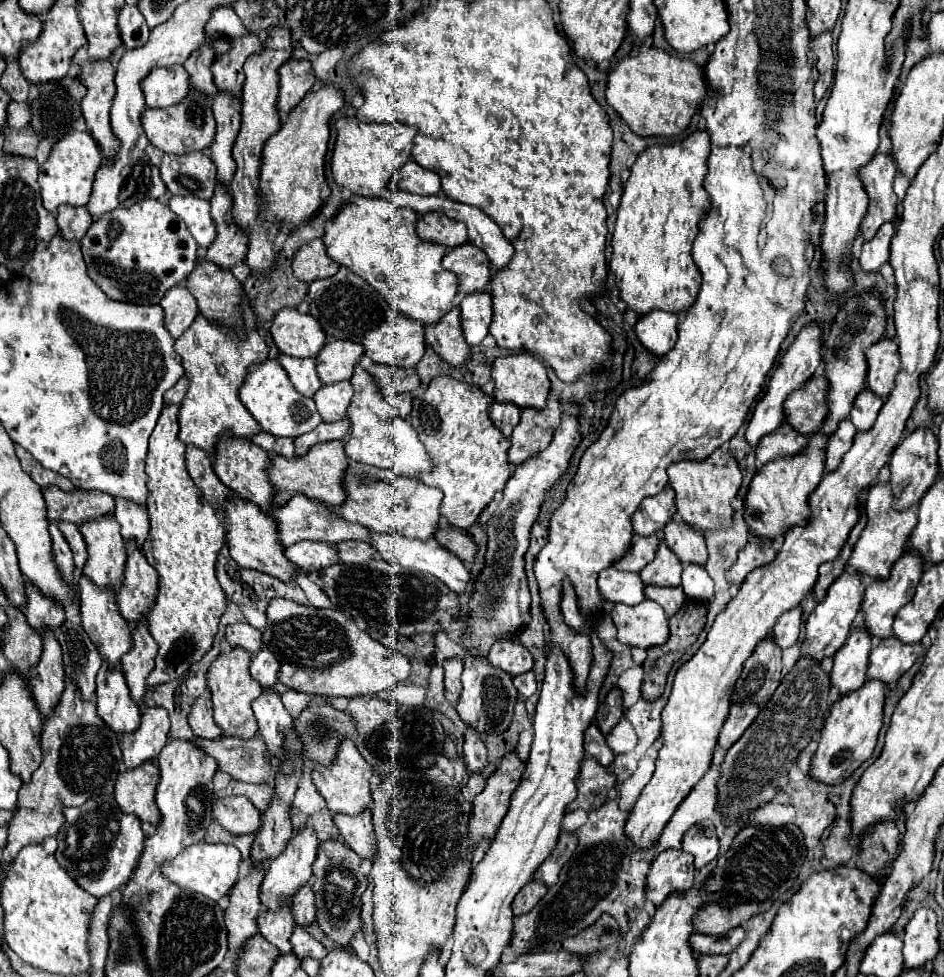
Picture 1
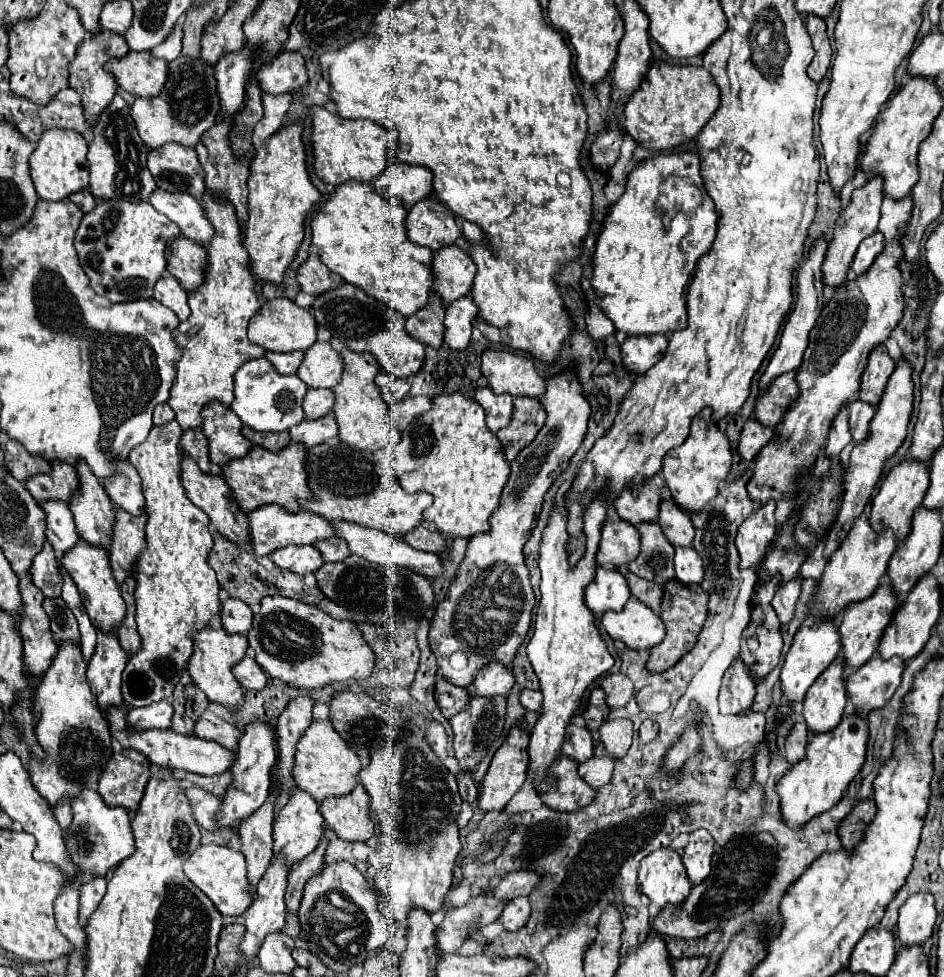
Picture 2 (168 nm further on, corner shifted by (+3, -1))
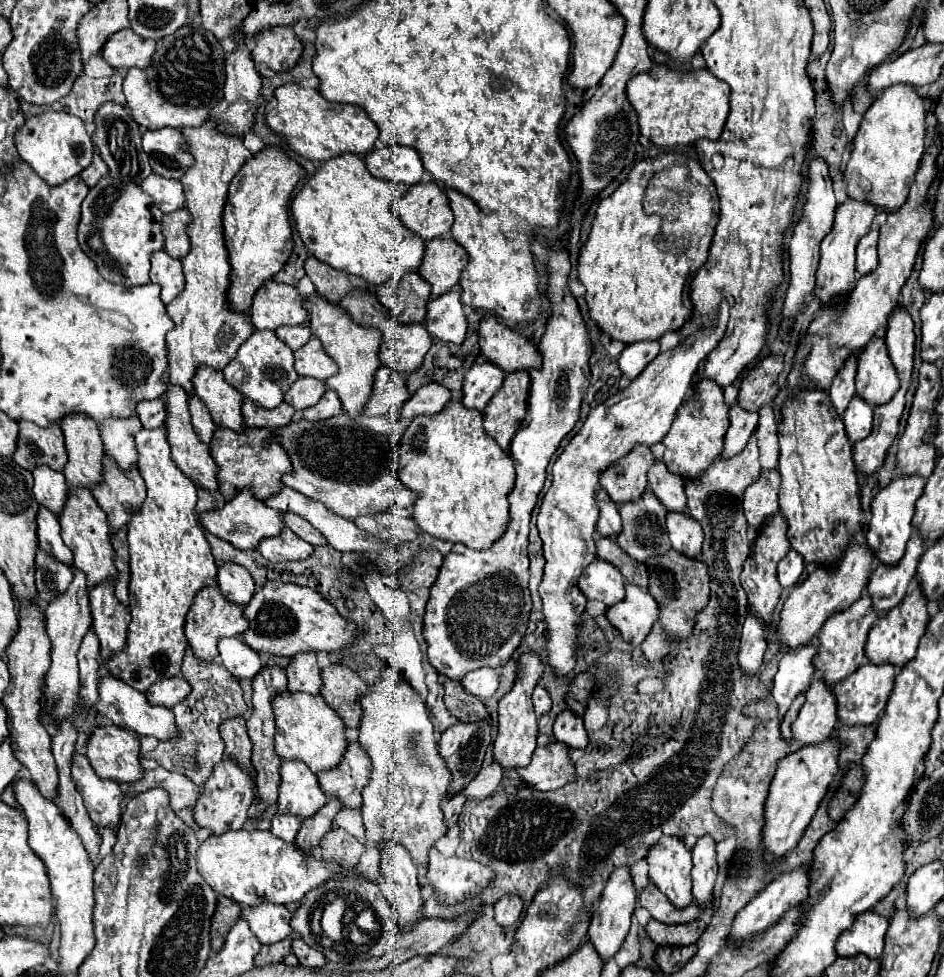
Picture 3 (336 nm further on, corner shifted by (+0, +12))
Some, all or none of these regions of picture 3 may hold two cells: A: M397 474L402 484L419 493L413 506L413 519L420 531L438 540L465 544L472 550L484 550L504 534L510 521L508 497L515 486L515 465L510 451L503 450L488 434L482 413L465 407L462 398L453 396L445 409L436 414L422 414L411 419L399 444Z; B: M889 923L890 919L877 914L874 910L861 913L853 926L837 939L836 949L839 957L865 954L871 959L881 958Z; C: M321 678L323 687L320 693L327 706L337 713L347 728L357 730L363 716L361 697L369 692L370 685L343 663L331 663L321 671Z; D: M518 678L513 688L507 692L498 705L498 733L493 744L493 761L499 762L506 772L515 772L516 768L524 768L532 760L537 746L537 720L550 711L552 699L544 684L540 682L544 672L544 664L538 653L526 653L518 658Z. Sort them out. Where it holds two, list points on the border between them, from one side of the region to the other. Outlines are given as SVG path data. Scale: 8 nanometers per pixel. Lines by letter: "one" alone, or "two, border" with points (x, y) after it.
A: one
B: one
C: one
D: two, border (539, 682), (535, 685), (531, 697), (534, 713), (538, 717)

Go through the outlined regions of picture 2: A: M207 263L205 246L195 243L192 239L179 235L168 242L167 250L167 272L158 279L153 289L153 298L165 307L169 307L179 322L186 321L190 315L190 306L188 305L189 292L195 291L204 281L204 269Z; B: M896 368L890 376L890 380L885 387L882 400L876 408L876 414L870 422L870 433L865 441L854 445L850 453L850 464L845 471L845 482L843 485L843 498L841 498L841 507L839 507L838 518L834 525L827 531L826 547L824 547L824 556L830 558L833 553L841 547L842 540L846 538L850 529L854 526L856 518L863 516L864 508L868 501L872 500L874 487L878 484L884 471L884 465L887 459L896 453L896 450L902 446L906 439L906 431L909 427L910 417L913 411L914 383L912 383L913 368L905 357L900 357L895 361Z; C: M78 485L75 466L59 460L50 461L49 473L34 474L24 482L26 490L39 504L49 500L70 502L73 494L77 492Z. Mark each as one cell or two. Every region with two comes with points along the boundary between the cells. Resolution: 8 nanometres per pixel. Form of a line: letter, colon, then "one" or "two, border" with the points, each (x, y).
A: two, border (167, 272), (170, 272), (188, 292)
B: one
C: one

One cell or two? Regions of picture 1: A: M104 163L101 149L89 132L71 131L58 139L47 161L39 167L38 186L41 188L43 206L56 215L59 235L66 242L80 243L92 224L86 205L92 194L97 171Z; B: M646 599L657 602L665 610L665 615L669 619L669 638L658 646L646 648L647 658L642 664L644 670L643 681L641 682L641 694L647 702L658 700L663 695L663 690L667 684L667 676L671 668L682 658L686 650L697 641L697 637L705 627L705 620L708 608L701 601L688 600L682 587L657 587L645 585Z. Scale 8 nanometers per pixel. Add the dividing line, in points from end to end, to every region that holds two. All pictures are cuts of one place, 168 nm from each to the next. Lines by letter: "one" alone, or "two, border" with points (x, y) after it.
A: two, border (85, 206), (74, 207), (64, 204), (57, 209), (56, 214)
B: two, border (688, 600), (678, 610), (668, 618)

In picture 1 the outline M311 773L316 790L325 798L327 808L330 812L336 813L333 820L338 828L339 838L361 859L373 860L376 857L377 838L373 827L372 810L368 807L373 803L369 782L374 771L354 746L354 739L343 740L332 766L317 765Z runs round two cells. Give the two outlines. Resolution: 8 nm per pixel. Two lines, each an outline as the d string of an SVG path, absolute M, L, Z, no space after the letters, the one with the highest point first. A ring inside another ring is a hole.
M354 739L343 740L339 746L337 759L332 766L317 765L311 773L316 790L319 790L320 796L325 798L326 806L330 812L358 816L362 810L368 809L373 803L369 782L374 771L354 746Z
M362 810L358 816L339 814L333 817L340 839L349 845L360 858L373 860L376 857L377 838L372 821L372 810Z

